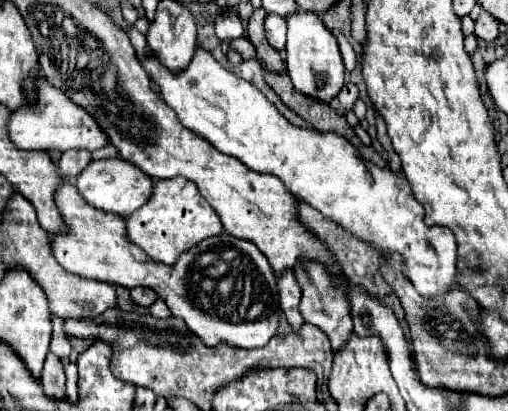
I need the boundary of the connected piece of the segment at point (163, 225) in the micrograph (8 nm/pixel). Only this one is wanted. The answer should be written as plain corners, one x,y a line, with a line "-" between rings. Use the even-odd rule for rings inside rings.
182,176
158,180
152,198
142,208
138,208
130,218
126,218
126,224
128,238
136,246
140,246
148,256
164,264
174,264
182,252
222,232
222,224
214,208
200,196
196,184

